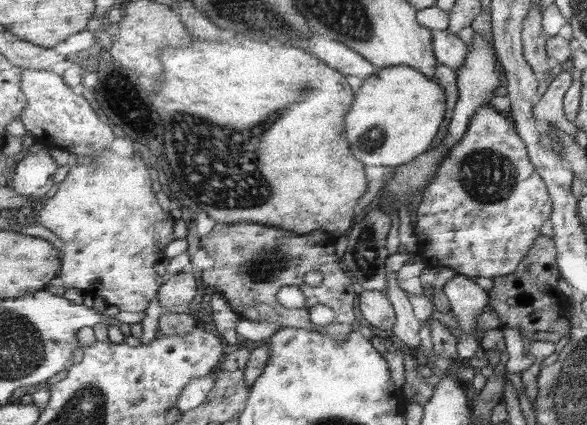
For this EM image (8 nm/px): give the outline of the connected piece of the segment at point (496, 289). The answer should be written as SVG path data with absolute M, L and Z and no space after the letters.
M544 234L536 237L532 250L522 259L520 266L508 276L494 277L489 291L491 306L502 318L502 329L516 328L530 341L540 340L556 343L571 333L570 298L560 290L561 275L557 263L555 239Z

